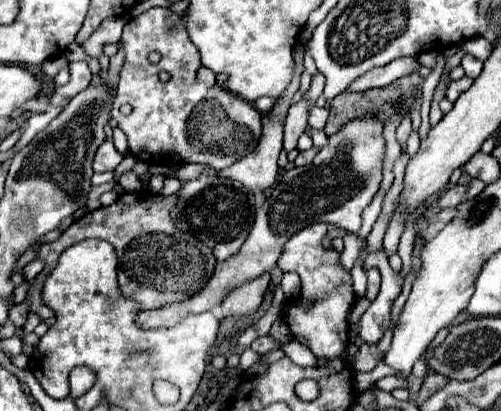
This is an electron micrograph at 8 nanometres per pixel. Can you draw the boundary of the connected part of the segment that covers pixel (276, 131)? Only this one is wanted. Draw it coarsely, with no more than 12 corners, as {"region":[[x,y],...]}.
{"region":[[263,116],[257,148],[219,172],[251,190],[273,186],[283,120]]}

